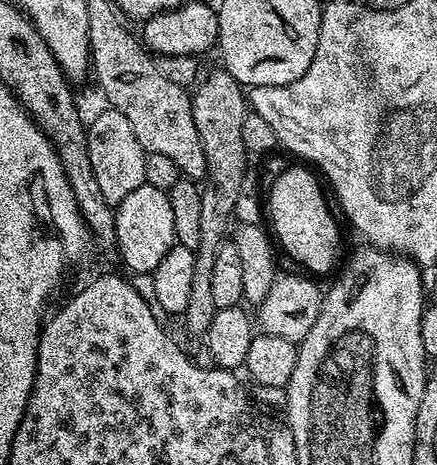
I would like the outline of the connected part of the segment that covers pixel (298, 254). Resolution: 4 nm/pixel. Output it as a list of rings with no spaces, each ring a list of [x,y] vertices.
[[[287,165],[285,172],[268,191],[268,226],[270,222],[269,229],[281,253],[283,250],[298,265],[295,267],[319,276],[328,273],[338,258],[338,222],[326,203],[327,191],[319,175],[313,169],[302,166]]]

